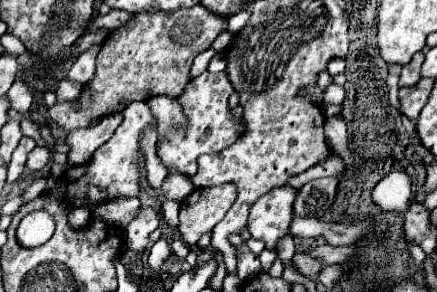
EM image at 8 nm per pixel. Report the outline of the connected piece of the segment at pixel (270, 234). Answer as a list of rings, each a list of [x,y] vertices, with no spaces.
[[[284,185],[262,195],[248,215],[248,231],[254,239],[262,239],[268,249],[276,251],[276,243],[286,235],[286,229],[292,221],[292,205],[296,189]]]

